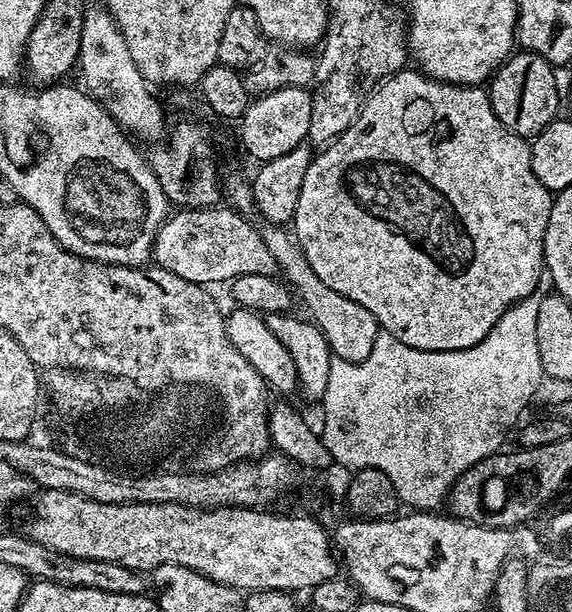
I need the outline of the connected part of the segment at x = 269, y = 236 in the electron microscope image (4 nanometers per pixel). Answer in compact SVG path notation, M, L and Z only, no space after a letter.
M264 225L260 232L262 241L273 255L275 267L280 272L284 283L291 289L294 297L305 306L308 317L323 332L332 355L339 360L361 362L367 358L373 348L374 340L381 331L376 319L365 306L360 306L352 299L338 294L317 277L309 260L305 258L298 241L280 225Z

